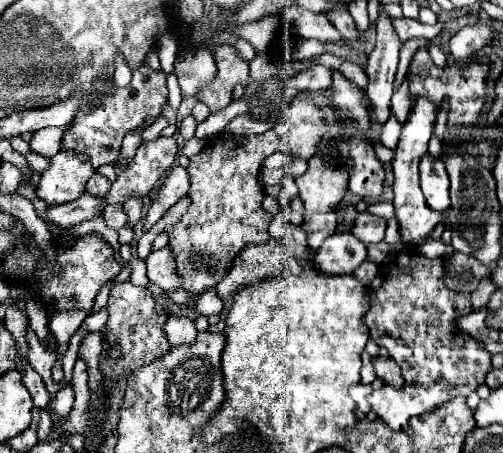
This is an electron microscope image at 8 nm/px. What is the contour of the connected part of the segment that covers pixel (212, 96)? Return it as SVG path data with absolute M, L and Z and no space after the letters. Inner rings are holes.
M218 46L214 48L214 58L218 66L216 78L198 92L198 100L204 102L212 112L224 108L232 100L232 90L236 84L250 84L250 68L244 62L234 46Z

